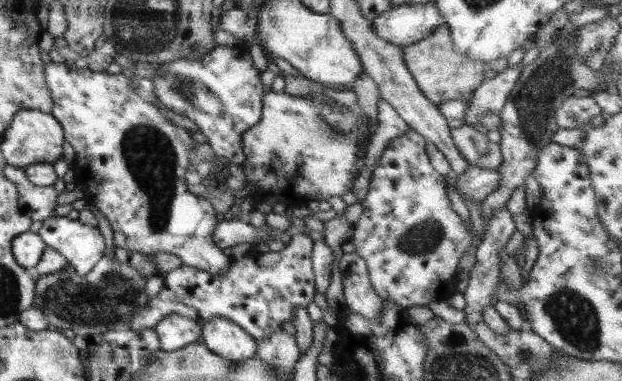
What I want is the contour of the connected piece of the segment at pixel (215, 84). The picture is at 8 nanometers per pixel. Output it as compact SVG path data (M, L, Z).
M243 40L237 45L232 45L232 48L216 44L216 49L204 55L200 61L176 59L176 61L160 62L155 64L155 67L157 67L155 76L151 77L154 85L152 96L158 99L160 105L194 121L219 159L237 165L244 163L246 156L242 151L240 140L247 129L260 121L265 91L260 80L261 72L254 66L249 49Z

